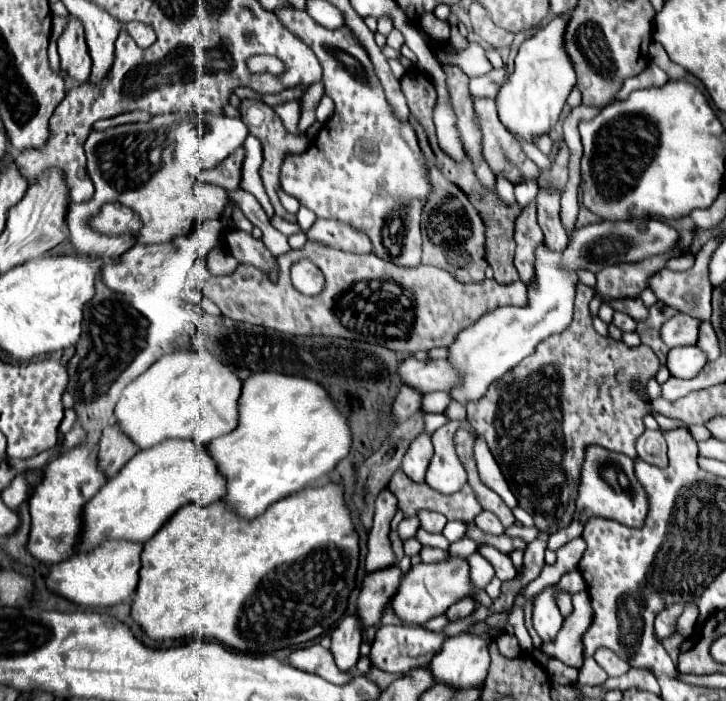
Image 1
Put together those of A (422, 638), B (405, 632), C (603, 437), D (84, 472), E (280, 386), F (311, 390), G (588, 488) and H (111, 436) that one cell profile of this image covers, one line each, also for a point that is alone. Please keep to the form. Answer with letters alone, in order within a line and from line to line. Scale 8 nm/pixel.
A B
C
D
E F
G
H

